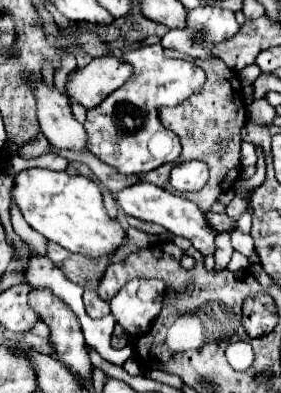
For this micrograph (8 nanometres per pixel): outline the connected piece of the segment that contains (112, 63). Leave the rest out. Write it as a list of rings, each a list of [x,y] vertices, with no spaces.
[[[115,55],[93,59],[67,81],[69,103],[81,103],[85,109],[99,105],[107,95],[131,79],[131,65]]]

